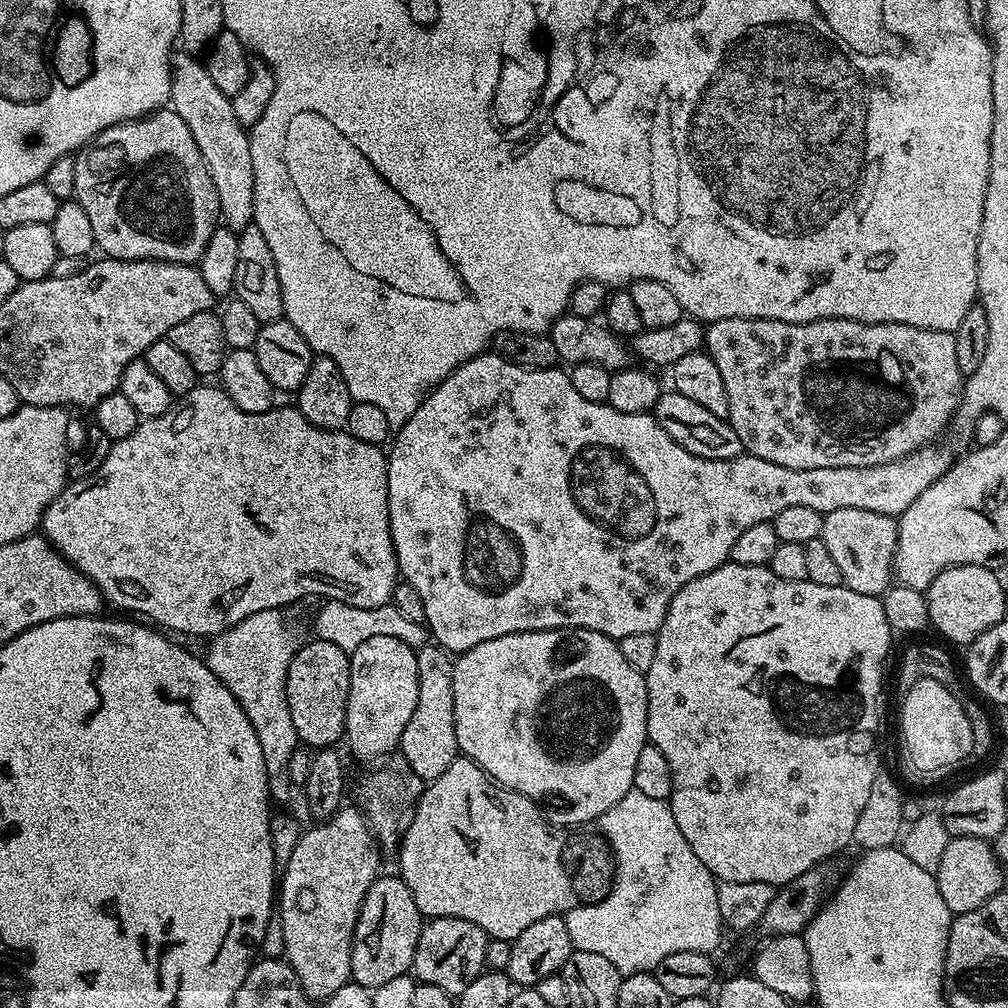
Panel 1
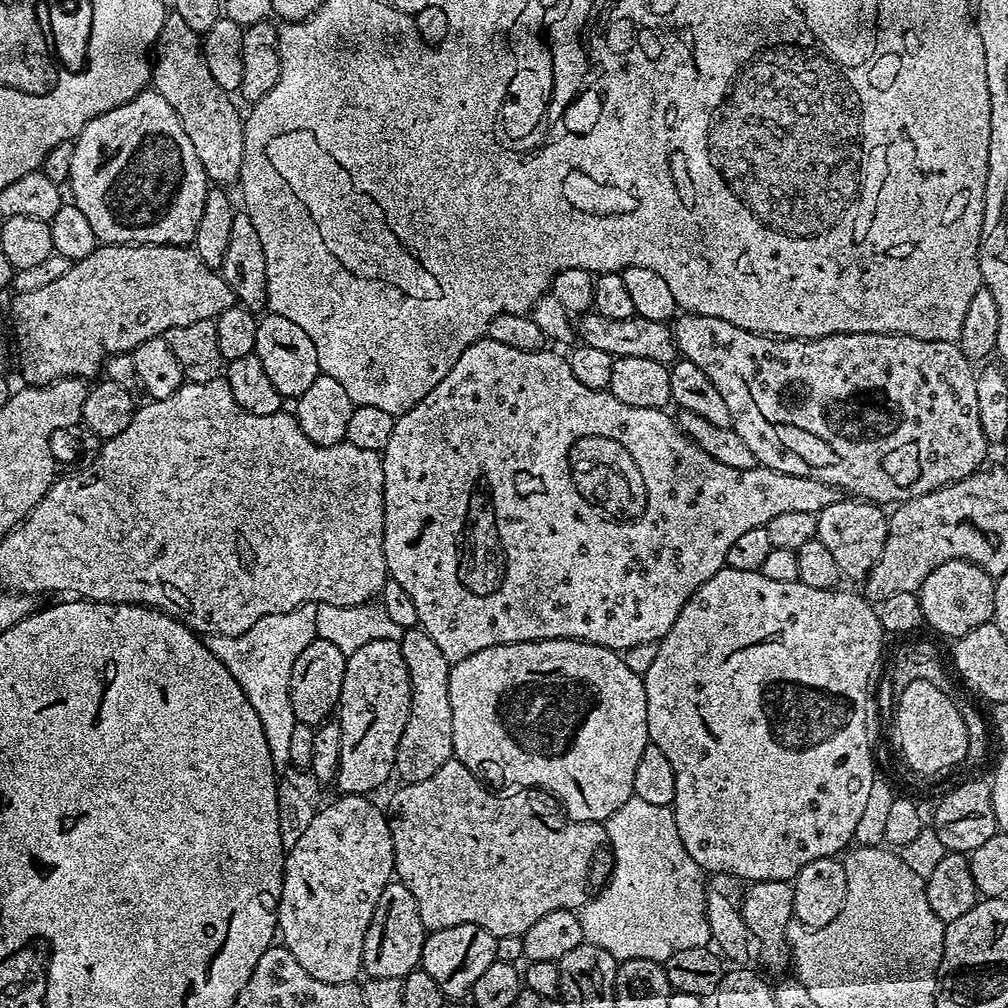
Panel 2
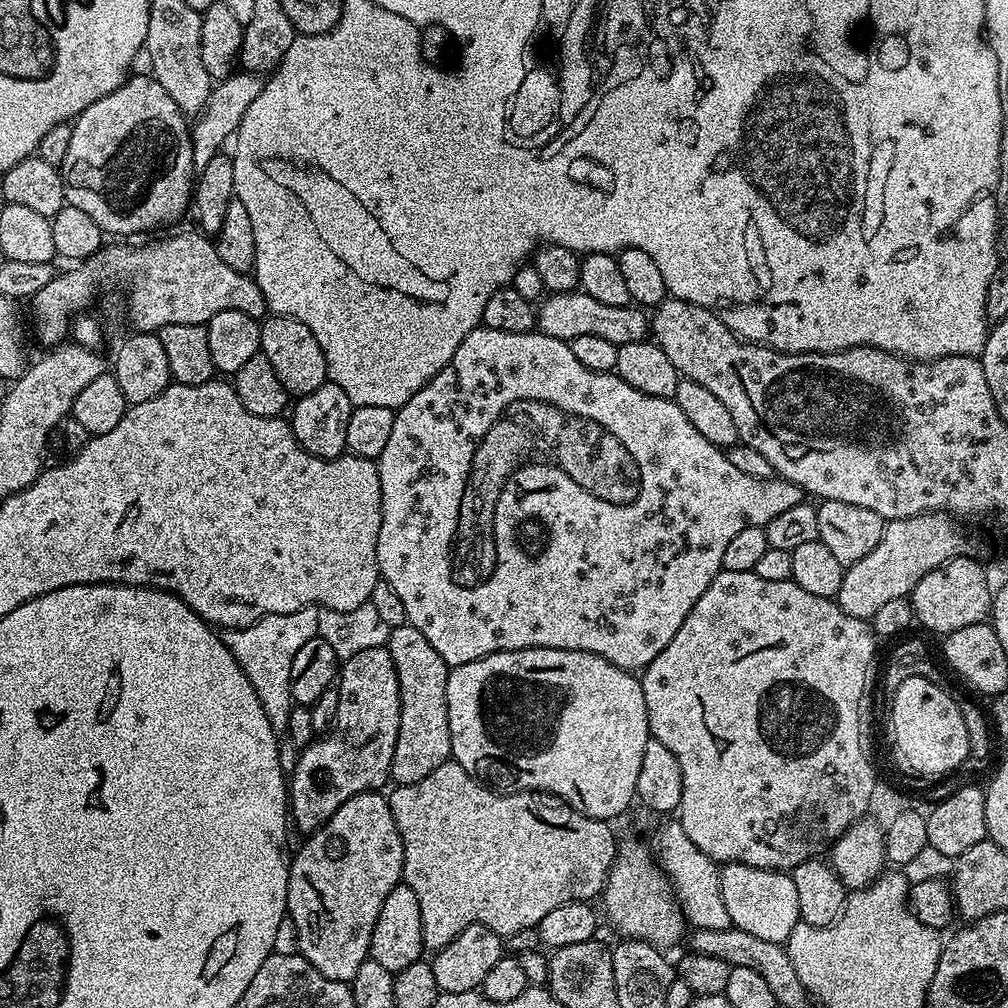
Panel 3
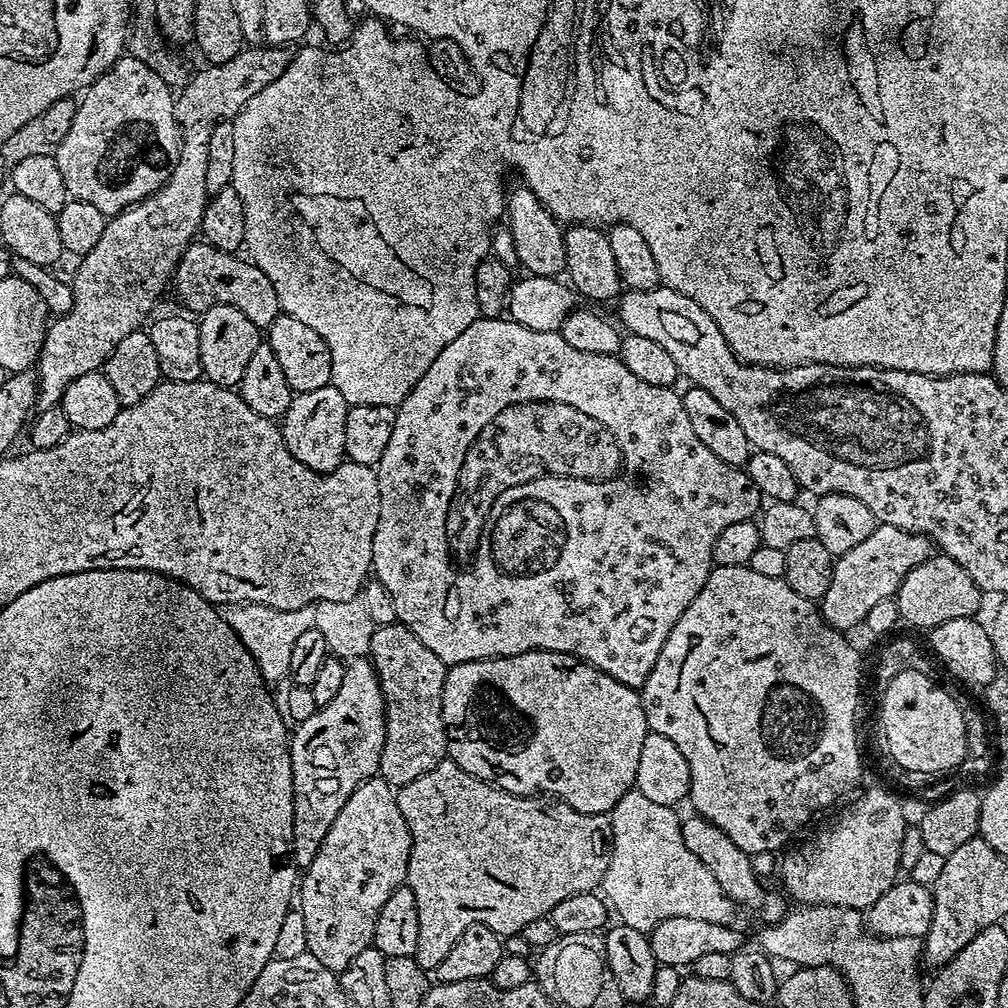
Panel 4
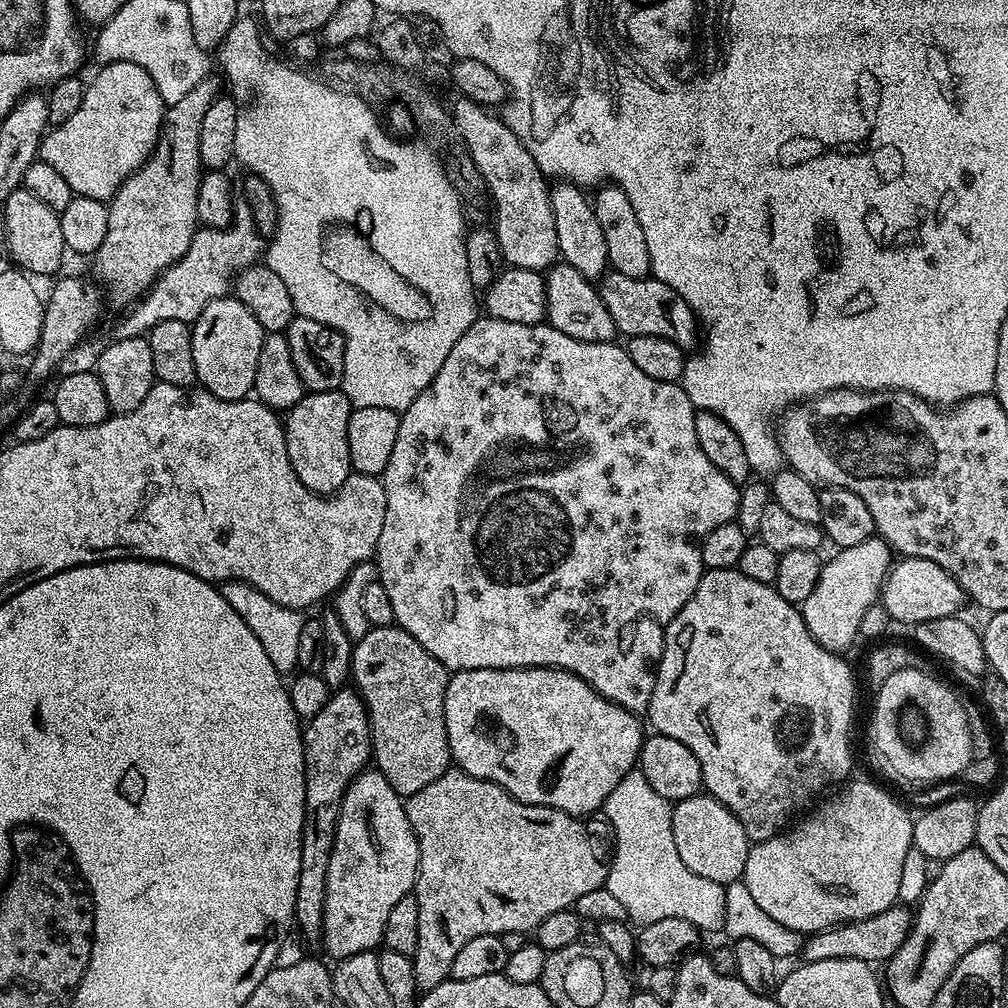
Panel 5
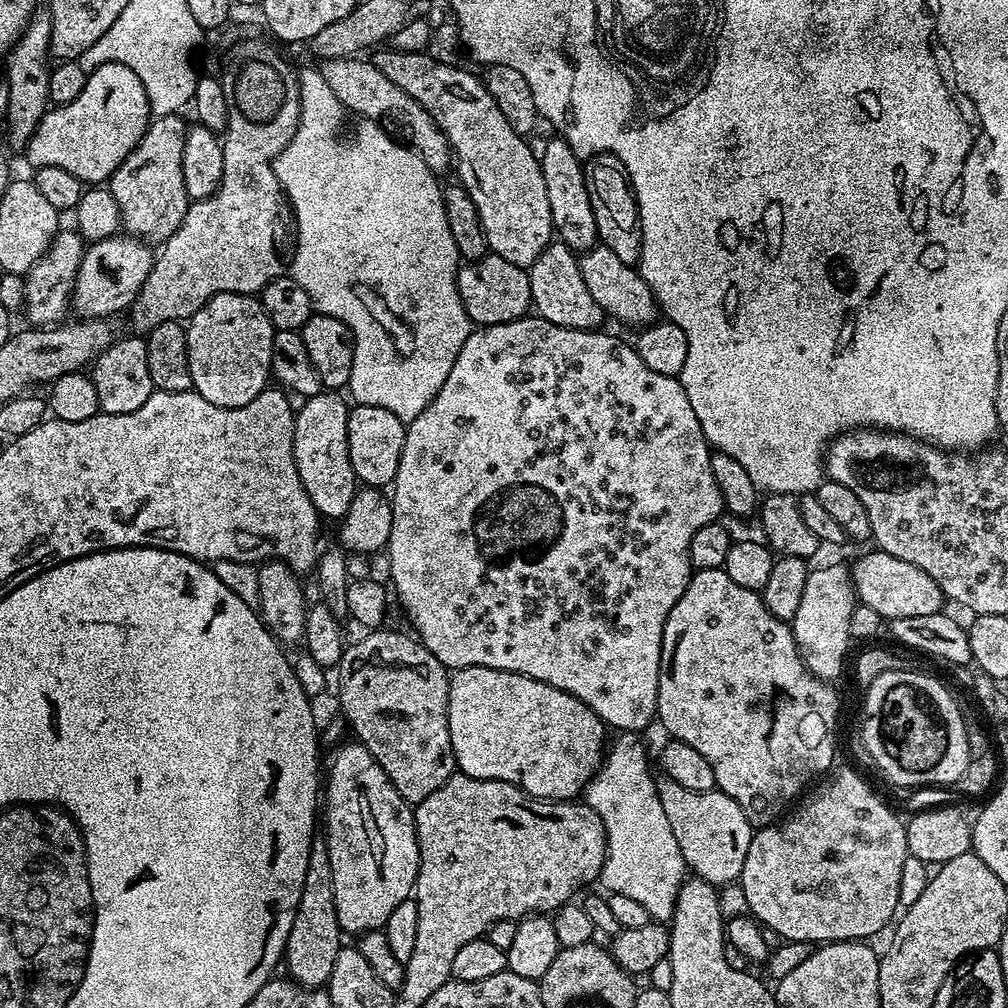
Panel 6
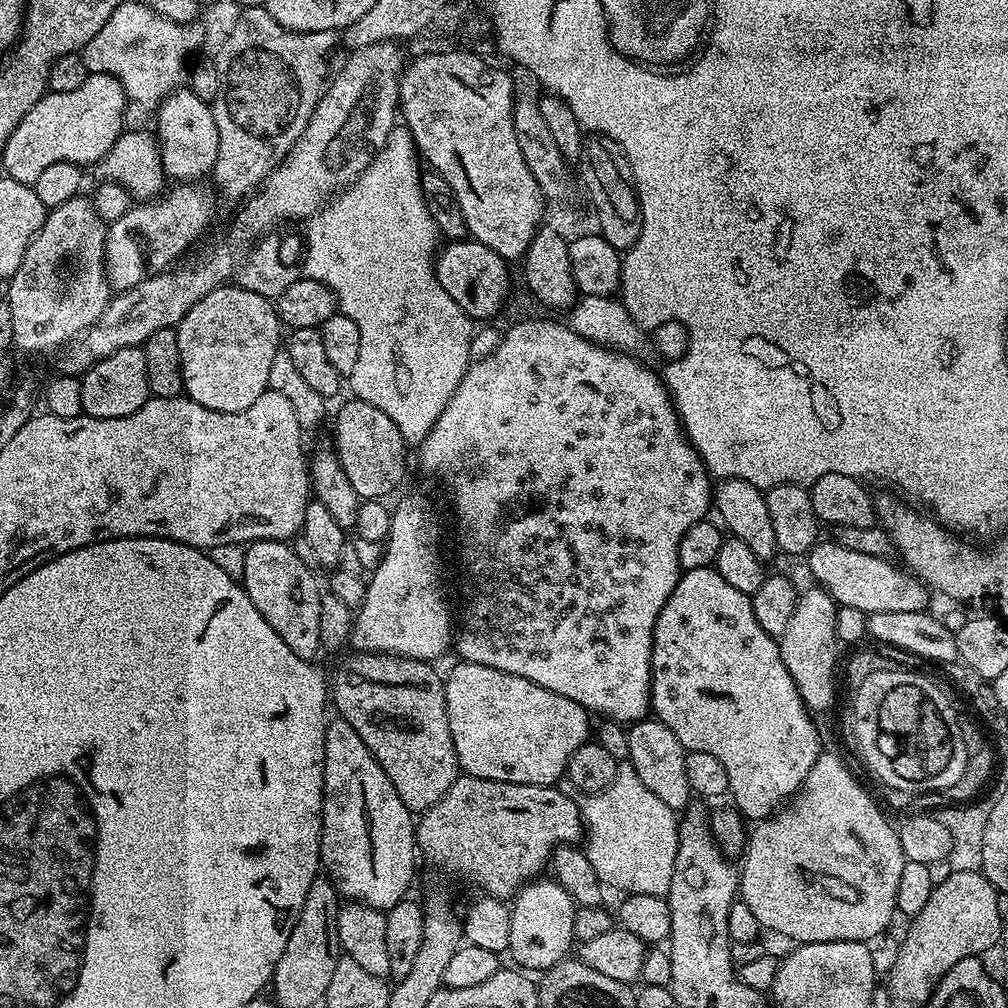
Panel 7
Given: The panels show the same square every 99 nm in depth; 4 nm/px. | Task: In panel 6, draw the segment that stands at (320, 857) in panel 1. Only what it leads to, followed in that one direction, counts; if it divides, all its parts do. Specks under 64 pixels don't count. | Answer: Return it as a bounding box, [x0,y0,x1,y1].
[322,742,420,934]

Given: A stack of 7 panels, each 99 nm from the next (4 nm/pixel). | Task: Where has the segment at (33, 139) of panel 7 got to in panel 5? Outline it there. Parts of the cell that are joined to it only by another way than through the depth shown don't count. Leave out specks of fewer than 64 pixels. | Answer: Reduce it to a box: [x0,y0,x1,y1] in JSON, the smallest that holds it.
[38,61,166,202]

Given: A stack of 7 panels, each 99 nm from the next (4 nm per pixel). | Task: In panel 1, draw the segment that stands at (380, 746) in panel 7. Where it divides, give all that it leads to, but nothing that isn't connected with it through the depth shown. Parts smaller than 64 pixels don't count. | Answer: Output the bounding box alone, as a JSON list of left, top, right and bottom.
[398,642,460,782]

